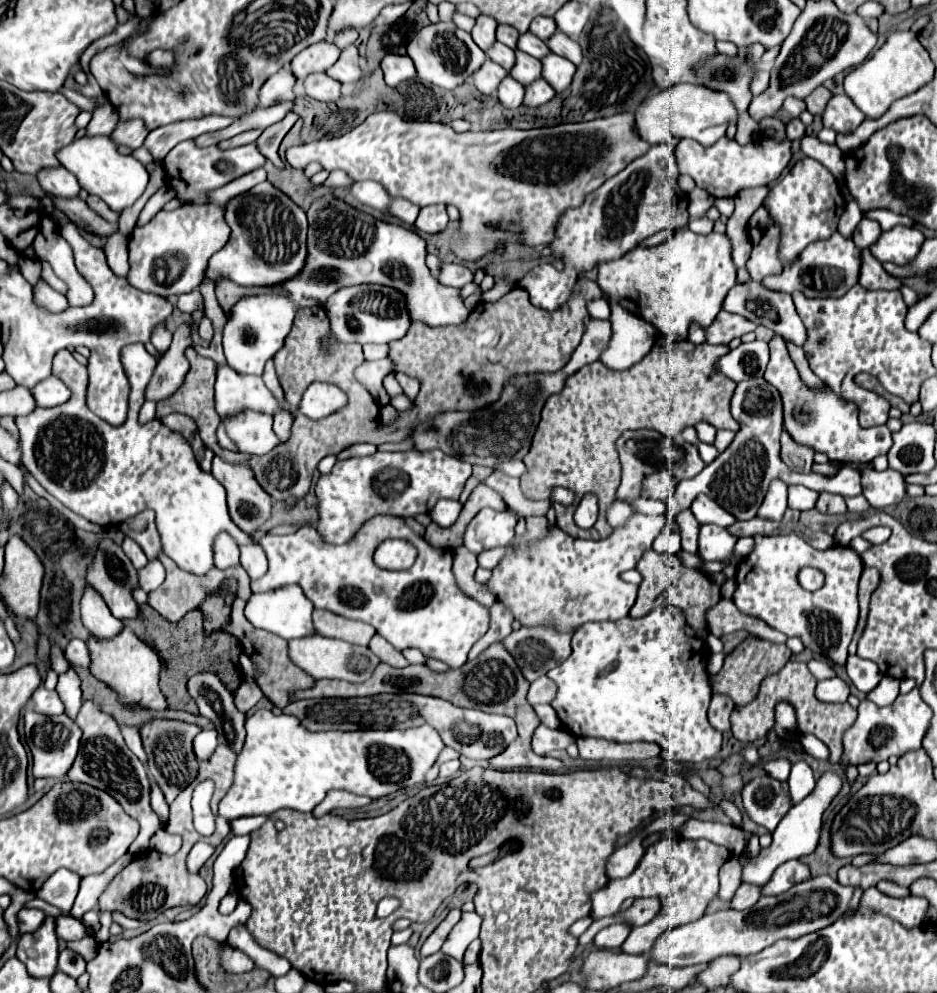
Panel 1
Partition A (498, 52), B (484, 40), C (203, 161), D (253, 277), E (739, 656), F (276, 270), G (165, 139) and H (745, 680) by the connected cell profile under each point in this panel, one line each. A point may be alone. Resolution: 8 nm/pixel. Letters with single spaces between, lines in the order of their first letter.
A
B
C
D F
E H
G

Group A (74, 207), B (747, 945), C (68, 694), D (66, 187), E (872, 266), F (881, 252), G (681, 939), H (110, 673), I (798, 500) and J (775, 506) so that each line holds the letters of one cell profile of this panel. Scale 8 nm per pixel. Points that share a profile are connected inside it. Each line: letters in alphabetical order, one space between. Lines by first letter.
A
B G
C
D
E
F
H
I
J

